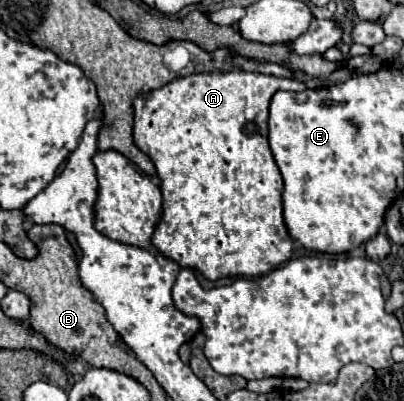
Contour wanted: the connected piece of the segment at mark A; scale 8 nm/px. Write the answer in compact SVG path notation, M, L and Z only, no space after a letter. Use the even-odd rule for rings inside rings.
M341 67L333 71L327 79L309 79L305 83L299 83L295 79L283 79L283 77L273 77L273 75L261 75L261 73L247 73L247 71L213 71L213 73L203 73L203 75L187 75L187 77L177 77L171 83L167 83L161 89L143 93L135 99L135 123L133 123L133 137L135 145L147 153L155 165L157 177L161 179L161 195L163 195L163 215L159 223L155 225L151 243L157 249L159 255L165 259L171 259L179 263L179 267L187 267L193 271L199 271L205 279L219 279L219 277L257 277L273 271L281 263L285 263L291 253L293 253L293 239L287 233L287 227L283 223L283 207L281 207L281 193L283 193L283 179L279 173L279 167L271 155L269 141L267 141L267 115L269 115L269 99L273 97L275 91L285 89L285 91L303 91L303 89L317 89L317 87L327 87L333 83L341 83L351 77L351 71L347 67Z

